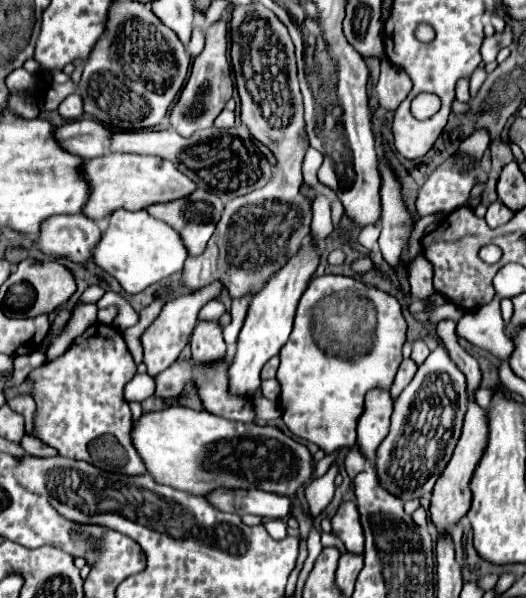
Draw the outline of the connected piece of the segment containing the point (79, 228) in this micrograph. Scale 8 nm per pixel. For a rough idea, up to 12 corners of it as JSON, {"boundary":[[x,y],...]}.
{"boundary":[[86,215],[52,217],[36,239],[54,259],[92,263],[102,229]]}

